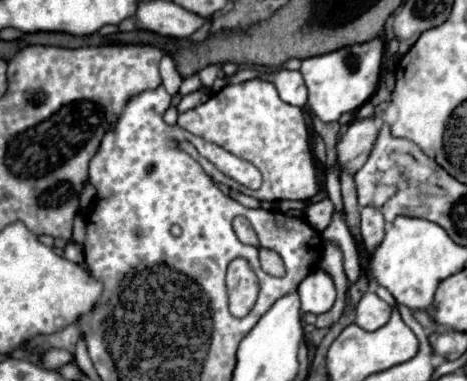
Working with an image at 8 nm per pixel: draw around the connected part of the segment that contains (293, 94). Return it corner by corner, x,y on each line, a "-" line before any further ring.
279,70
279,72
263,72
261,74
263,80
269,80
277,86
281,100
285,100
287,104
305,108
307,104
307,88
303,82
301,72
293,72
293,70

